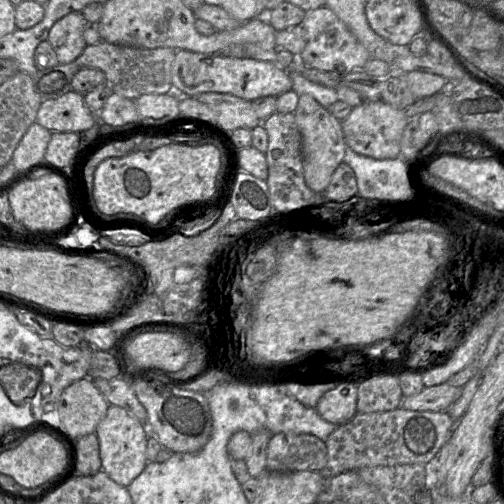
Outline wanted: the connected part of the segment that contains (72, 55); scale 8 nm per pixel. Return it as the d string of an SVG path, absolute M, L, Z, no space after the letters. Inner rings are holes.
M72 12L50 29L47 40L54 49L59 64L66 65L74 61L85 49L83 31L86 23L82 12Z

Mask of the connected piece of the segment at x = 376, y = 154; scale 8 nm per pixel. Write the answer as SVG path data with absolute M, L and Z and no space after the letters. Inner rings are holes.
M367 101L353 107L351 113L341 121L346 145L356 153L374 159L394 159L399 156L400 141L407 123L404 110L379 101Z

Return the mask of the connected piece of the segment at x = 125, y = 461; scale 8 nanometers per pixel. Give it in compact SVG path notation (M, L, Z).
M109 405L105 417L95 430L99 441L102 470L117 484L128 487L148 463L146 458L149 429L124 408Z

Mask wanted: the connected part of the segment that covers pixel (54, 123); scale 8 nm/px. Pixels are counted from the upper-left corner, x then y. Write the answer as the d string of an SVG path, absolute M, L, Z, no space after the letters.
M71 90L58 98L43 101L36 122L51 132L80 133L96 123L96 114L87 107L82 94Z

